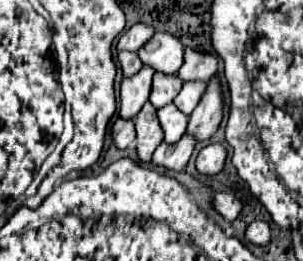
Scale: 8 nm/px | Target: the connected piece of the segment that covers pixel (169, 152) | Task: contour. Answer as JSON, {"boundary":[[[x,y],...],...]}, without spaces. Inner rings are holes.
{"boundary":[[[184,135],[178,143],[174,145],[166,145],[162,143],[156,151],[154,151],[154,157],[152,157],[152,163],[156,167],[166,167],[166,169],[174,169],[174,171],[184,171],[186,165],[188,165],[188,159],[194,151],[194,145],[196,141],[188,135]]]}

